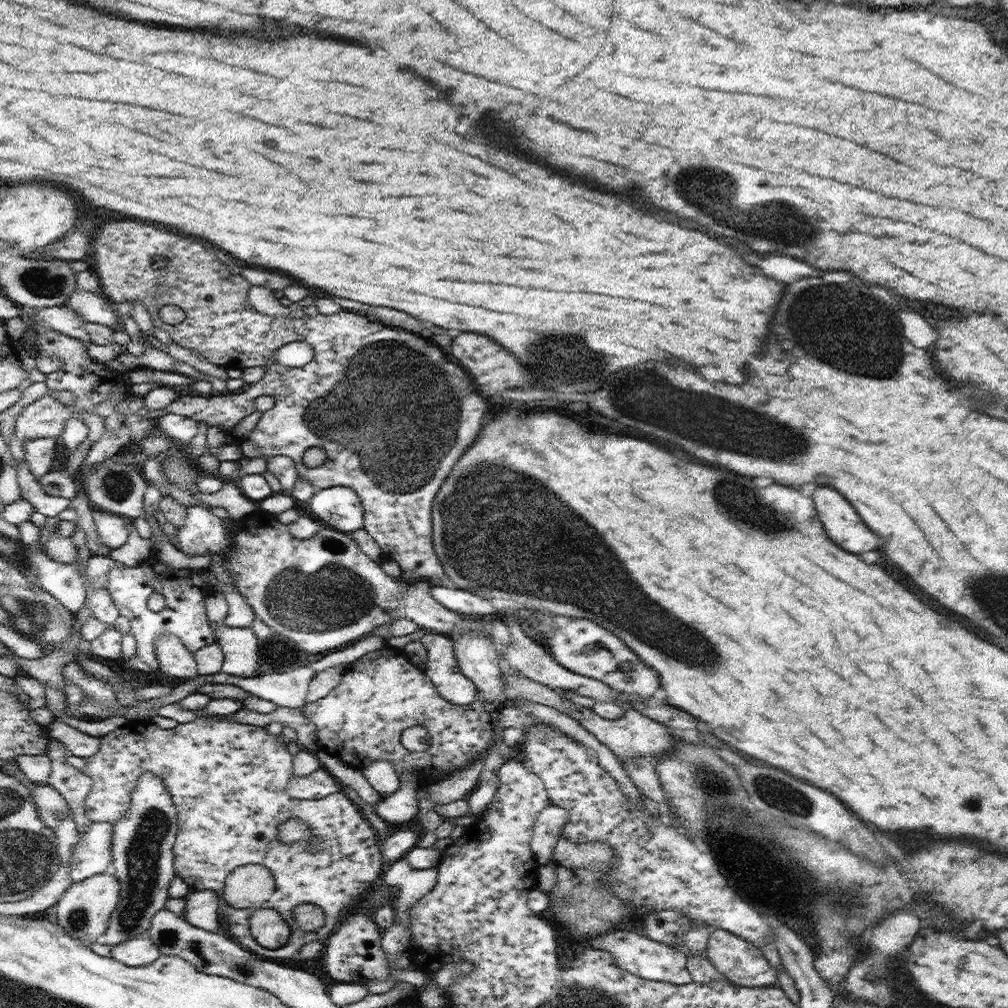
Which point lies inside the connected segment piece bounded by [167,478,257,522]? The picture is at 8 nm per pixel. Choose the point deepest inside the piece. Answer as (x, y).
(228, 496)

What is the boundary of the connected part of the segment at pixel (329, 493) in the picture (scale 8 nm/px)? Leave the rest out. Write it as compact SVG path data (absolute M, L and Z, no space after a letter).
M331 486L327 490L317 490L307 508L315 516L315 520L331 530L353 534L363 528L363 506L357 494L345 486Z

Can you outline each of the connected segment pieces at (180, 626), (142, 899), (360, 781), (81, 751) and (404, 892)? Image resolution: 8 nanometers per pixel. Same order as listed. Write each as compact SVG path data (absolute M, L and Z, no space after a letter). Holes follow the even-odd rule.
M153 556L129 570L127 568L129 566L125 564L117 564L109 572L109 586L107 586L113 594L115 604L121 610L121 616L125 616L131 622L131 634L139 644L139 654L131 660L125 658L121 662L123 668L131 668L139 672L159 670L157 644L163 634L175 634L183 642L183 646L193 654L197 650L203 650L203 646L211 646L215 642L205 610L205 598L213 594L213 588L207 578L207 570L187 570L187 568L177 570L167 564L161 564ZM155 592L161 594L165 600L165 606L159 612L153 612L149 608L149 596Z
M147 772L141 776L133 794L129 814L115 824L115 864L113 874L123 882L123 900L111 918L111 928L103 936L103 944L109 948L121 946L127 940L135 940L151 934L153 920L163 910L169 882L175 874L173 844L177 836L177 808L173 796L165 788L161 776Z
M325 752L319 754L319 762L321 762L321 768L327 770L341 786L353 788L359 794L359 798L365 804L369 804L371 808L381 802L381 796L373 790L373 786L367 782L367 778L363 776L363 772L359 768L353 768L353 766L341 762L339 758L333 758L333 756L325 754Z
M53 720L49 726L47 726L49 734L53 740L59 740L67 746L69 754L73 756L81 756L81 758L91 758L95 756L97 752L101 752L101 740L103 738L97 738L97 736L91 736L83 730L77 730L69 724L65 724L63 720Z
M405 858L397 860L395 864L387 864L387 870L381 874L383 884L389 884L391 888L399 888L397 892L397 902L395 906L395 920L411 928L409 920L409 910L413 904L423 898L425 894L431 892L431 888L437 882L437 868L425 868L425 870L415 870L409 866Z

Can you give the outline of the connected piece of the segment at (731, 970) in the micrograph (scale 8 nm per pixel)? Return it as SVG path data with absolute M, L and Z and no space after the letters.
M713 928L707 940L707 960L715 966L715 972L719 976L723 976L727 982L733 982L737 986L743 988L763 988L763 986L773 986L779 978L779 974L775 974L775 970L769 966L767 958L763 956L761 948L757 948L755 944L741 940L735 934L729 934L729 930L721 930L721 928Z

